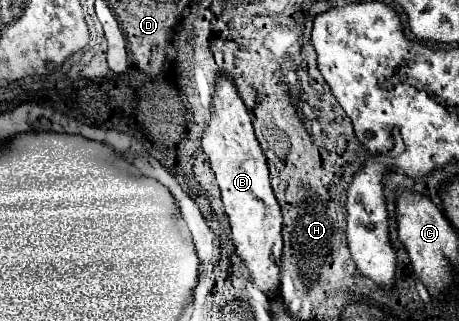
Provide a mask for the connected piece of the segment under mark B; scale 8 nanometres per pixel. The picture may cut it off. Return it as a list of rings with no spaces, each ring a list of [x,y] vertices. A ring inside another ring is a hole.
[[[224,76],[218,80],[212,108],[212,118],[202,136],[202,148],[210,158],[210,166],[222,190],[222,202],[230,220],[236,254],[244,260],[254,284],[268,298],[276,298],[280,294],[278,264],[282,258],[282,214],[270,188],[266,156],[254,136],[248,110],[232,80]]]

